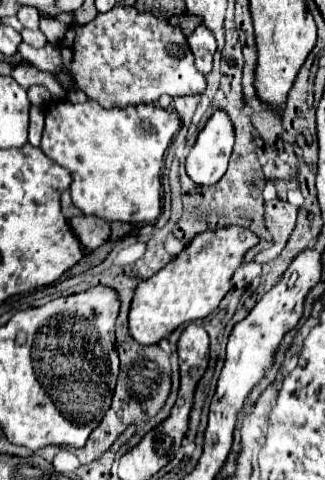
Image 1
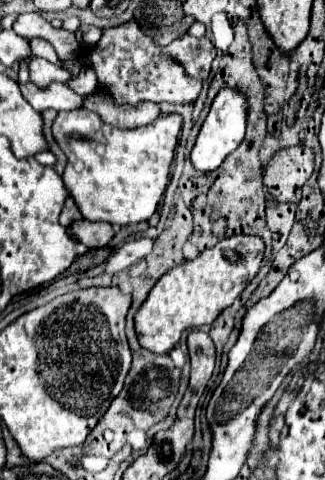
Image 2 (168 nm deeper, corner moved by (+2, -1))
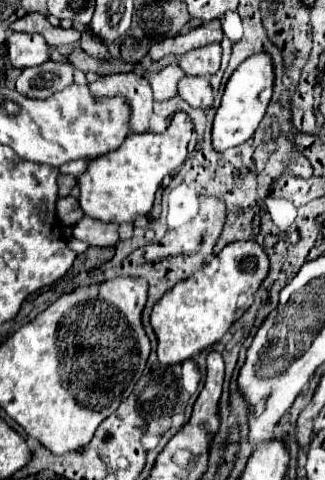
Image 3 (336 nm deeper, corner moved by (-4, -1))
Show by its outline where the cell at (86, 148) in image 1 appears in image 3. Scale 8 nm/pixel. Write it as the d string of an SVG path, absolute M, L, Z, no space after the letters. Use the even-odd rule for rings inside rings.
M174 114L168 128L160 134L128 134L118 150L112 150L100 158L88 160L86 172L78 178L78 200L86 216L102 222L134 222L140 216L150 214L154 196L164 176L174 174L186 160L186 146L192 138L192 122L188 114Z

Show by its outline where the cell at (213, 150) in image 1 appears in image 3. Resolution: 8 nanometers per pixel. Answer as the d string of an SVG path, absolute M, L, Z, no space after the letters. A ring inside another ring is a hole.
M254 54L234 70L234 74L230 76L230 80L226 84L220 108L216 110L216 116L214 116L214 126L212 126L214 150L224 152L228 148L240 146L256 132L256 128L266 112L266 106L272 98L272 80L274 80L272 60L266 54Z

